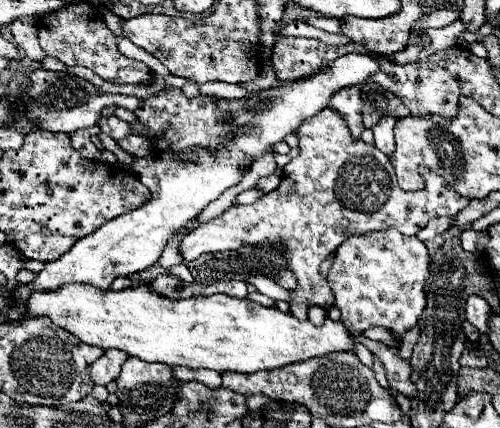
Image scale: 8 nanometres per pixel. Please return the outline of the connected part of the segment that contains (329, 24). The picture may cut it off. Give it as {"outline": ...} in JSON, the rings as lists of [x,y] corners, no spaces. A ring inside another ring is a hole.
{"outline":[[[320,16],[320,18],[302,18],[302,22],[310,24],[314,28],[322,28],[322,30],[332,32],[332,34],[340,32],[340,22],[334,20],[334,18],[324,18],[324,16]]]}

